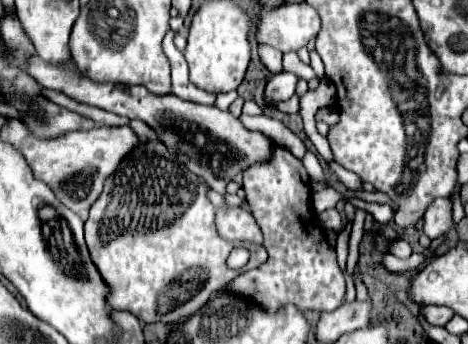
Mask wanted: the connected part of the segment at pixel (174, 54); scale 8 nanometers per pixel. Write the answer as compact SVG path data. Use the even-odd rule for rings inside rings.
M168 31L164 37L164 55L170 61L172 67L172 95L186 99L186 101L194 101L194 103L202 103L202 105L214 105L216 103L216 95L208 93L204 89L198 89L190 79L188 79L188 63L184 59L184 55L176 49L174 45L174 31Z

